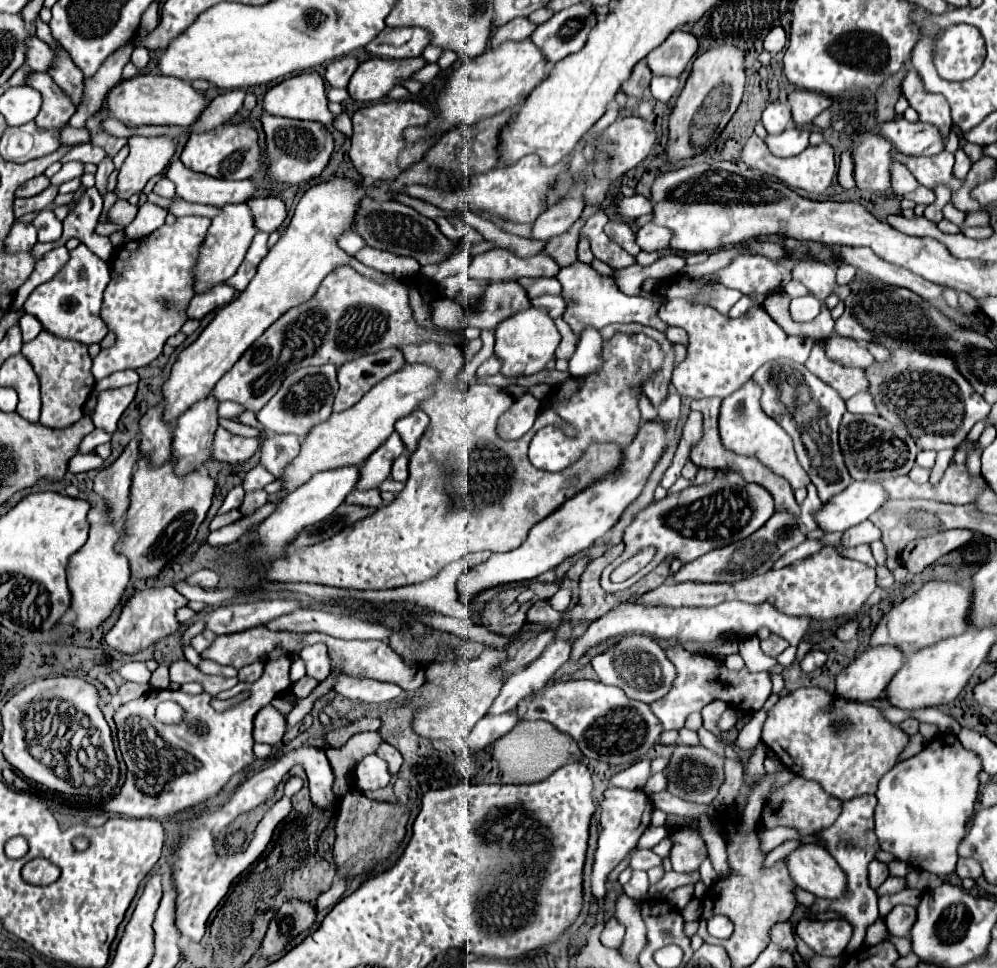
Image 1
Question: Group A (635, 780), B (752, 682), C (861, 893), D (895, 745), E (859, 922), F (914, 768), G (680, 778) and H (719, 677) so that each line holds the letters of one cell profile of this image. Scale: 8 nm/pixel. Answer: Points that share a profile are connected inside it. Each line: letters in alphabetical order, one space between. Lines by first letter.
A
B H
C E
D
F
G

